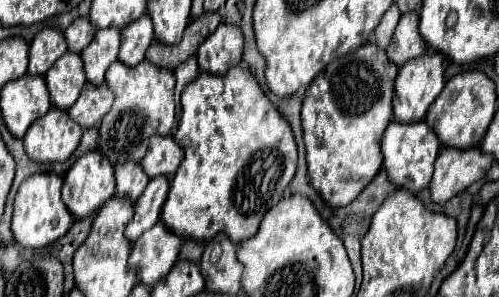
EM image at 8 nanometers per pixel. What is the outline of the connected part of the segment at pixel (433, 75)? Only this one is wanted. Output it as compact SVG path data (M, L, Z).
M428 52L414 62L406 62L396 76L396 88L394 88L394 122L422 122L428 106L434 102L434 98L444 88L444 68L442 68L444 56L438 52Z

